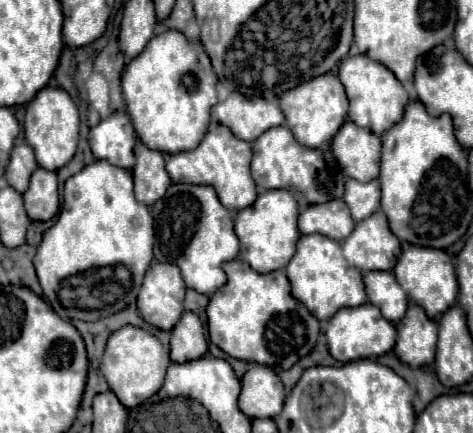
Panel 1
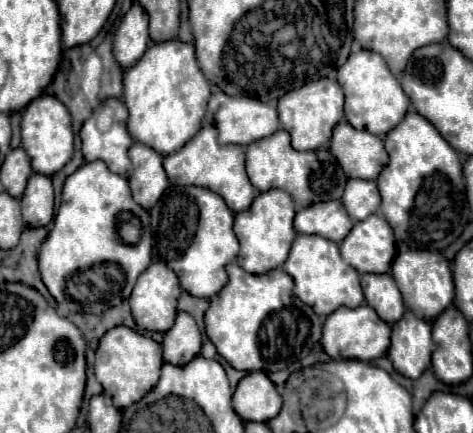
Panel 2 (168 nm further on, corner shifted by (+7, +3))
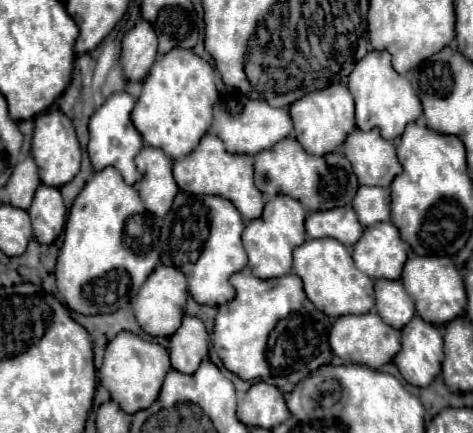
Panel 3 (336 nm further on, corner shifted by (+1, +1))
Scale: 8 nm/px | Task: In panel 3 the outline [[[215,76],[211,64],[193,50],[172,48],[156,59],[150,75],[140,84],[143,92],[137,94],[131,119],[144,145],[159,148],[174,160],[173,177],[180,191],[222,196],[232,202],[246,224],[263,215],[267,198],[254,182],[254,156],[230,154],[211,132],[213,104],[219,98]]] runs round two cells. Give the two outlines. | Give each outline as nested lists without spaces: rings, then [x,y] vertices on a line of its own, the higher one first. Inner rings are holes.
[[[172,48],[159,56],[150,75],[140,84],[141,96],[132,111],[133,125],[141,134],[144,145],[159,148],[172,160],[179,160],[192,152],[206,133],[211,132],[214,119],[213,104],[219,94],[215,87],[215,72],[206,60],[183,48]]]
[[[206,133],[191,153],[174,161],[172,169],[180,191],[196,195],[222,196],[230,200],[240,212],[245,224],[263,215],[267,198],[256,188],[254,182],[254,156],[230,154],[225,150],[222,140],[214,133]]]

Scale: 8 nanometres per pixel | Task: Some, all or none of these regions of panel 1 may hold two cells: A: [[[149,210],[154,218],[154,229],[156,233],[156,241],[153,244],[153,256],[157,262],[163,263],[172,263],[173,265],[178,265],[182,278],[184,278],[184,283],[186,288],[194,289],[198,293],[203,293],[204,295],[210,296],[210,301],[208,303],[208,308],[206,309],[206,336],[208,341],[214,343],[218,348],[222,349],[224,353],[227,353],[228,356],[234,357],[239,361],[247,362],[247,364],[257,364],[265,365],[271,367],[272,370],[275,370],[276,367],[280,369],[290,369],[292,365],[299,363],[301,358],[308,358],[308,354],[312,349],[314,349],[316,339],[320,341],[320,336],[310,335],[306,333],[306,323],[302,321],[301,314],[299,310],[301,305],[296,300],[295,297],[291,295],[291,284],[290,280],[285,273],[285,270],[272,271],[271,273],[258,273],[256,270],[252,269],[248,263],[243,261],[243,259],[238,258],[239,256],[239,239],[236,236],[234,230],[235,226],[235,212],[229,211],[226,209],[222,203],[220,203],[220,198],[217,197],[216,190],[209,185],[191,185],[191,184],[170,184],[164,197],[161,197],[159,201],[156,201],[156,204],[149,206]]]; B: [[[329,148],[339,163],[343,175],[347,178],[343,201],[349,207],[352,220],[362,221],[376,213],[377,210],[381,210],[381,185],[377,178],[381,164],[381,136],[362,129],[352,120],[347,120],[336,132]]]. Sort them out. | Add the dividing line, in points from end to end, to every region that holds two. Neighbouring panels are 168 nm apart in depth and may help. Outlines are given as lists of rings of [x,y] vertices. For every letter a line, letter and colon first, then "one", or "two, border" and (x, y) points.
A: two, border (237, 258), (227, 260), (222, 265), (226, 280), (210, 296)
B: two, border (347, 178), (351, 177), (361, 181), (376, 178)

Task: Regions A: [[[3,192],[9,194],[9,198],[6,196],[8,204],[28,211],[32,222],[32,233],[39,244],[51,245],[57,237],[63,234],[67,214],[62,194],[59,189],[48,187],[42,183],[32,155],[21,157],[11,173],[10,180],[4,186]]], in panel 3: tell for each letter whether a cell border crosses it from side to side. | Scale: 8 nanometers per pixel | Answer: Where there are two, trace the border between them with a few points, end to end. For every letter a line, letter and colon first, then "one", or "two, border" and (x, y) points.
A: two, border (42, 183), (34, 192), (33, 200), (28, 210)

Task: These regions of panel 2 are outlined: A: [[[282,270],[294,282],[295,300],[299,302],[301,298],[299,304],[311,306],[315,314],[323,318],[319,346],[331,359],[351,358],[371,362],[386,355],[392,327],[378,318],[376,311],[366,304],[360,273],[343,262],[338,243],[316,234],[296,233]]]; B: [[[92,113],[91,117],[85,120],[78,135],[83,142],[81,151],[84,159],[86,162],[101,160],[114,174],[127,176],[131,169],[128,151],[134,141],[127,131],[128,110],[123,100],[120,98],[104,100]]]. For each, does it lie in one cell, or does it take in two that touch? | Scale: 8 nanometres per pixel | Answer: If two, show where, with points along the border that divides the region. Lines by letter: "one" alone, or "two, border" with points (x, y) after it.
A: two, border (365, 303), (355, 307), (341, 305), (323, 318)
B: one

